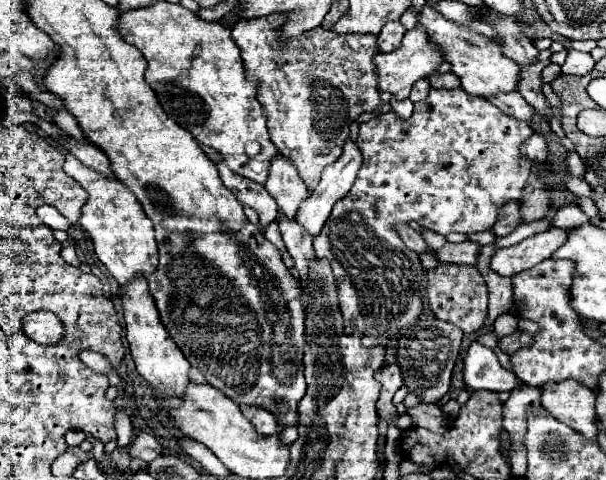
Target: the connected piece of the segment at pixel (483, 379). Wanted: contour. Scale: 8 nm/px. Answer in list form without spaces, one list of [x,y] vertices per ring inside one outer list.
[[[473,342],[467,350],[463,364],[463,382],[471,390],[497,390],[511,392],[517,384],[517,376],[505,370],[491,348]]]

